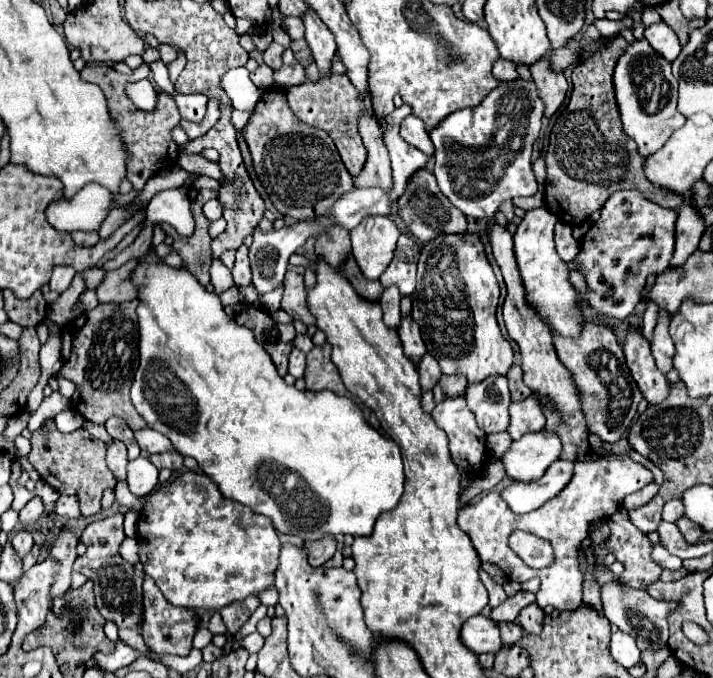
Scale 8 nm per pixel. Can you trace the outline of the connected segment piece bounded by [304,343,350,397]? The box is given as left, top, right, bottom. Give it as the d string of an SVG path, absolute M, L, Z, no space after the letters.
M324 343L324 345L314 345L314 349L306 355L306 371L304 371L304 381L306 381L306 389L330 389L336 395L344 395L350 397L350 393L346 391L336 365L330 361L330 349L332 345Z

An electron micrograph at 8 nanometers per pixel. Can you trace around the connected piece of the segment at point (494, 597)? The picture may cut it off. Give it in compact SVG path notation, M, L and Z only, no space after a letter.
M480 569L480 579L482 579L484 587L488 589L488 595L490 595L490 607L496 607L496 605L500 605L502 601L508 599L508 595L506 595L504 589L502 589L502 585L494 583L494 581L488 577L488 573L486 573L484 569Z

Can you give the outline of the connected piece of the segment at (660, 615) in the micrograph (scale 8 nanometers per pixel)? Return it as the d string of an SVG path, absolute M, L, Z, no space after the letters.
M618 581L602 585L600 591L602 591L602 603L604 603L604 617L610 623L618 625L618 629L634 635L642 651L646 649L658 651L668 645L668 615L674 607L670 601L654 601L646 591L628 589L626 585L620 585Z

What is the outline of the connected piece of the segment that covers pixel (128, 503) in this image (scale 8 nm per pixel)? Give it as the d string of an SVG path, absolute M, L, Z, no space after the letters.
M118 481L118 485L116 485L116 501L118 501L118 505L122 505L122 507L126 507L126 509L142 511L142 507L144 507L144 503L146 503L146 497L144 497L144 499L132 497L126 481Z

